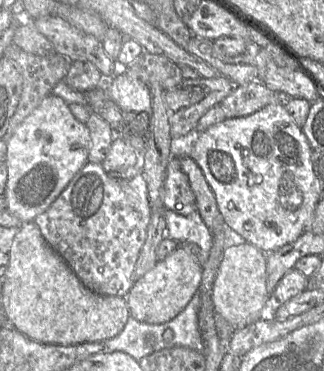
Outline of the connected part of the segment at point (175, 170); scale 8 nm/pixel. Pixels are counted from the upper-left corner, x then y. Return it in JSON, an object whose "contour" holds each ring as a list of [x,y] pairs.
{"contour":[[[174,155],[167,165],[163,202],[165,209],[182,216],[197,211],[195,195],[188,177],[181,169],[179,158]]]}

